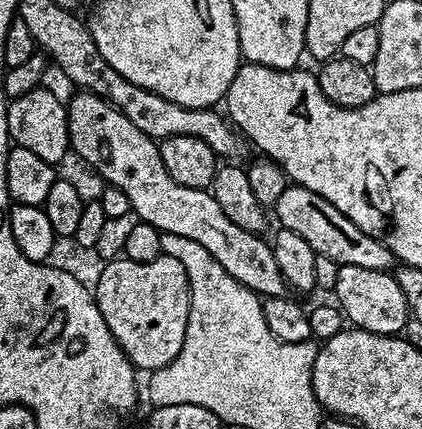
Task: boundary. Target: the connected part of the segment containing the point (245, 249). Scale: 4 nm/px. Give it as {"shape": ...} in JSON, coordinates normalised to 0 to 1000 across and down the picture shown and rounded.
{"shape":[[[187,212],[180,219],[171,235],[156,238],[168,347],[201,382],[218,385],[251,429],[296,445],[310,497],[327,513],[353,520],[379,543],[431,548],[436,557],[476,566],[562,660],[590,669],[616,695],[682,690],[680,653],[666,641],[666,622],[656,622],[640,569],[616,545],[571,538],[562,520],[533,503],[493,443],[429,436],[429,427],[391,399],[370,322],[325,305],[270,245],[227,217]]]}

